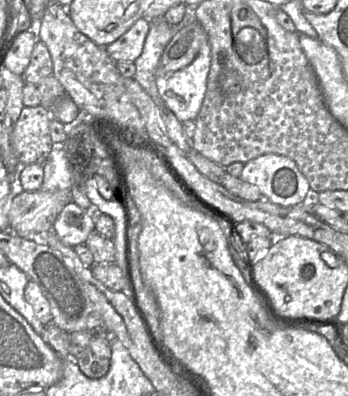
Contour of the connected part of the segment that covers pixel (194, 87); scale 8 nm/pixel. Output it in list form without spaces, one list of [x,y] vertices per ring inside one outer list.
[[[204,41],[199,54],[187,67],[156,77],[160,101],[182,123],[195,120],[203,103],[211,67],[210,44]]]

